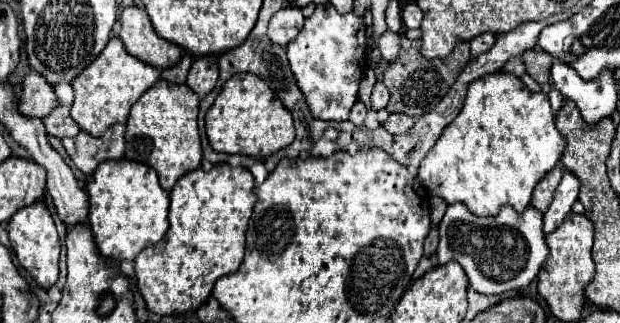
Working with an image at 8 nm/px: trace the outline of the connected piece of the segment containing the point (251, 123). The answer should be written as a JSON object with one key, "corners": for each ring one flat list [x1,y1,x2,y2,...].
{"corners":[[233,75,217,95,205,115,209,145,221,153,239,153,265,159,279,149,285,149,295,139,291,113,275,99,275,93,257,75]]}

